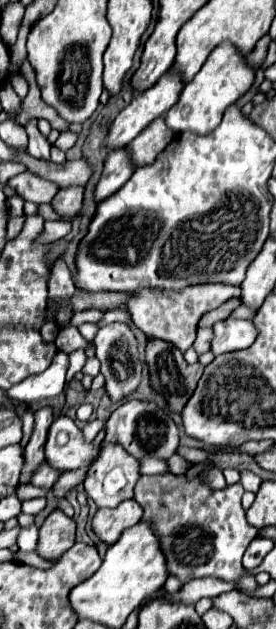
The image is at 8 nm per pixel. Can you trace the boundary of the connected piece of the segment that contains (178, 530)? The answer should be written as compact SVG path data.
M166 473L164 477L140 477L134 491L142 491L138 493L138 499L144 507L146 521L152 523L152 531L162 545L168 571L176 575L182 583L188 583L190 579L196 579L196 577L218 577L222 581L236 583L238 589L256 591L260 587L256 583L256 575L248 575L248 571L242 565L242 555L248 543L258 535L258 529L252 527L246 519L246 513L242 507L244 489L240 483L228 485L224 489L210 489L210 487L198 485L198 481L186 481L184 475Z

